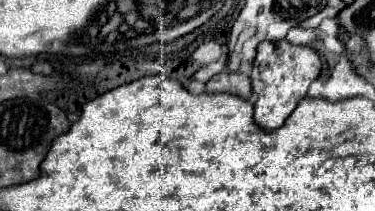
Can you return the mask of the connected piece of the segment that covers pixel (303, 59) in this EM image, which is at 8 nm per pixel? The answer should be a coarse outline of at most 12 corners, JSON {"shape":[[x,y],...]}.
{"shape":[[263,41],[251,71],[255,123],[279,129],[321,61],[311,47]]}

